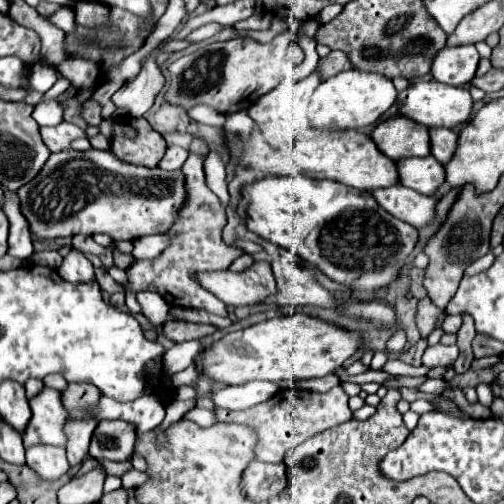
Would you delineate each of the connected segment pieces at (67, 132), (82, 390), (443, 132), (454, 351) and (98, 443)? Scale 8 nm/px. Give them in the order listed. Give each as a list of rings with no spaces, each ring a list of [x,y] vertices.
[[[62,121],[56,127],[40,127],[40,133],[52,153],[68,149],[70,141],[74,141],[78,137],[86,137],[86,131],[70,121]]]
[[[68,385],[66,391],[62,393],[64,405],[66,409],[70,409],[72,419],[88,417],[90,413],[86,413],[86,409],[90,409],[90,405],[98,401],[98,397],[100,397],[100,391],[94,389],[94,385]]]
[[[430,129],[430,145],[432,145],[432,155],[440,163],[448,163],[450,157],[454,157],[456,145],[458,145],[458,135],[452,129]]]
[[[434,345],[434,347],[428,347],[424,351],[424,357],[422,357],[422,365],[434,369],[434,367],[448,367],[456,361],[458,357],[458,347],[456,345],[450,345],[450,347],[444,347],[444,345]]]
[[[100,421],[90,443],[90,457],[126,461],[134,453],[136,433],[126,421]]]

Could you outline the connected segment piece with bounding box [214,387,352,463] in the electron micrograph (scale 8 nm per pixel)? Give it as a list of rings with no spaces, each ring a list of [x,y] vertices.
[[[334,387],[328,393],[314,393],[314,391],[300,391],[300,389],[280,389],[272,399],[254,405],[244,411],[226,411],[226,409],[214,409],[218,421],[228,423],[246,423],[254,429],[258,429],[258,445],[254,449],[254,459],[266,461],[266,463],[282,463],[286,453],[298,447],[304,439],[310,439],[312,435],[336,427],[352,417],[352,411],[348,407],[348,395],[342,391],[342,387]]]

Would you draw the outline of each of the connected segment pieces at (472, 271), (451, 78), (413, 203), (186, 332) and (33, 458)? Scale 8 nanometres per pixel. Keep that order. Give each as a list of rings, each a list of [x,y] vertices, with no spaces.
[[[488,253],[488,255],[480,257],[478,261],[474,261],[474,265],[468,265],[468,269],[466,269],[466,275],[476,275],[476,273],[482,273],[482,271],[486,271],[486,269],[492,265],[492,261],[494,261],[494,255],[492,255],[492,253]]]
[[[474,45],[444,47],[432,63],[432,75],[446,85],[466,85],[474,79],[480,55]]]
[[[394,185],[388,189],[376,189],[372,195],[384,209],[388,209],[390,215],[414,227],[428,227],[436,217],[436,197],[420,195],[410,187]]]
[[[172,321],[164,325],[164,335],[172,339],[174,343],[190,341],[190,339],[202,339],[206,335],[212,335],[216,331],[214,325],[204,323],[188,323],[188,321]]]
[[[34,445],[26,449],[26,465],[34,469],[44,481],[56,481],[68,473],[70,463],[66,451],[52,445]]]

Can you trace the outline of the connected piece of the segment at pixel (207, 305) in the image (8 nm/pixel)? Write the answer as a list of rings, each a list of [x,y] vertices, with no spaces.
[[[190,153],[184,167],[182,167],[188,183],[190,199],[178,213],[178,221],[170,229],[176,233],[172,245],[152,261],[134,261],[128,269],[130,285],[134,291],[156,291],[168,305],[172,307],[192,307],[192,309],[206,309],[216,315],[226,315],[226,305],[204,289],[198,283],[198,273],[202,271],[224,271],[232,265],[234,259],[242,255],[238,247],[228,247],[222,241],[222,227],[226,225],[226,213],[218,201],[218,197],[208,189],[206,175],[204,175],[204,157],[198,153]]]

